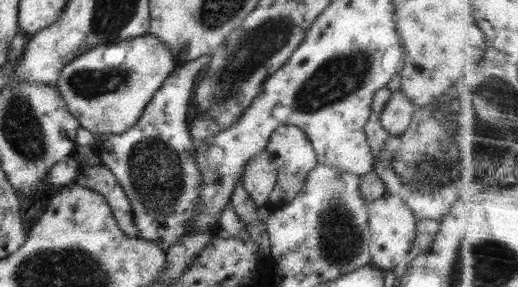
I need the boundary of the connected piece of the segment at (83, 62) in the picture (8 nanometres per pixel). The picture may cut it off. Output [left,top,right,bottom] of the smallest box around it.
[57,33,178,134]

